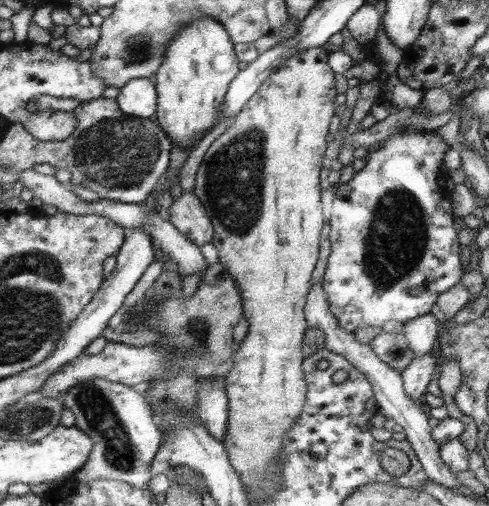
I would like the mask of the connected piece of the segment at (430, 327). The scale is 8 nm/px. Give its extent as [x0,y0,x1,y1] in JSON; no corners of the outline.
[402,313,441,356]

